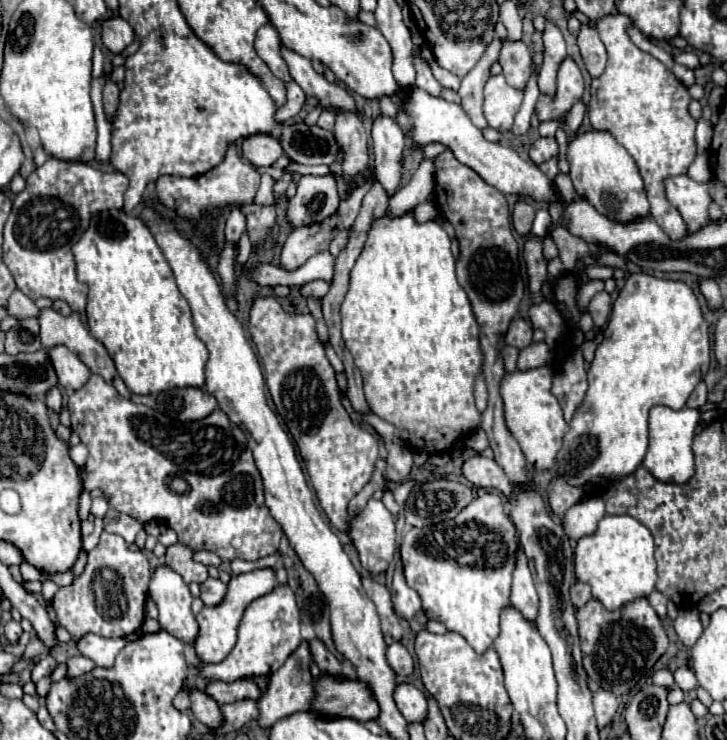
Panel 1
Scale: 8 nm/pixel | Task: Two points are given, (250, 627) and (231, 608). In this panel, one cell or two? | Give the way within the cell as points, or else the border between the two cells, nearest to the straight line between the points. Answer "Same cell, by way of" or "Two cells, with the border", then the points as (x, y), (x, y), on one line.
Two cells, with the border (194, 645), (197, 654), (205, 662), (222, 662), (237, 643), (238, 627), (247, 606), (257, 600), (257, 598), (270, 594), (277, 585)

